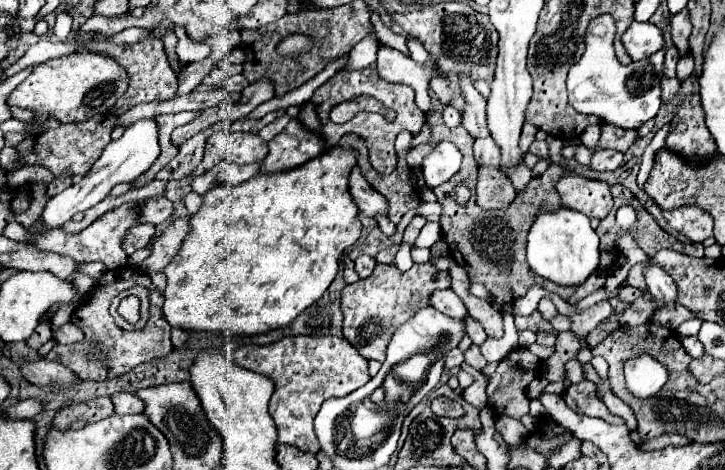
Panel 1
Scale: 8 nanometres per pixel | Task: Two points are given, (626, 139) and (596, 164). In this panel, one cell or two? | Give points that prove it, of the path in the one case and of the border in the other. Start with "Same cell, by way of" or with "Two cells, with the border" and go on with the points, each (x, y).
Two cells, with the border (594, 150), (605, 151), (606, 149), (609, 149), (624, 153)

